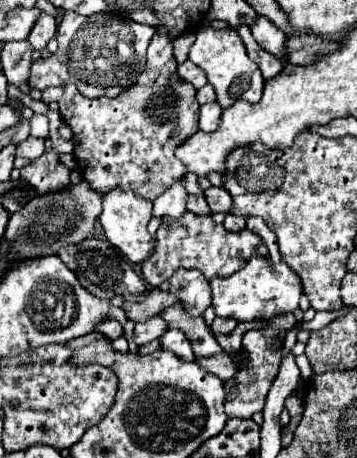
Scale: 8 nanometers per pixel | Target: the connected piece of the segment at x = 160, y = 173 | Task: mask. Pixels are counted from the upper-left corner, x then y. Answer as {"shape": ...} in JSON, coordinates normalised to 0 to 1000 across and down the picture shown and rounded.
{"shape":[[[445,59],[412,107],[412,138],[401,159],[389,164],[384,181],[367,194],[345,199],[345,207],[328,207],[317,216],[300,212],[244,216],[216,199],[210,186],[182,186],[123,197],[115,218],[132,229],[146,223],[165,225],[165,247],[204,286],[204,317],[210,317],[204,338],[221,378],[255,404],[255,417],[289,426],[311,408],[339,408],[345,417],[373,417],[401,434],[434,439],[434,430],[445,430],[468,408],[513,391],[513,382],[524,378],[518,360],[490,343],[490,325],[507,312],[518,312],[541,290],[552,290],[557,225],[546,216],[546,194],[529,186],[535,181],[513,181],[501,172],[496,133],[485,124],[485,98],[468,85],[468,68]]]}

